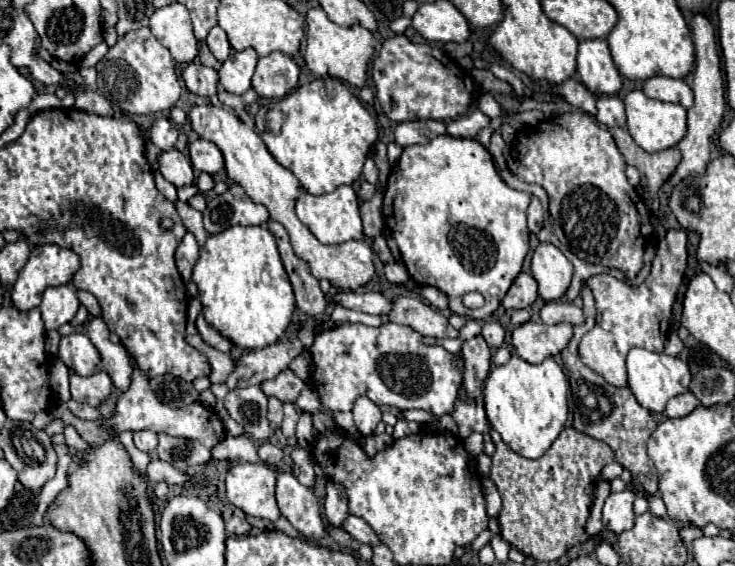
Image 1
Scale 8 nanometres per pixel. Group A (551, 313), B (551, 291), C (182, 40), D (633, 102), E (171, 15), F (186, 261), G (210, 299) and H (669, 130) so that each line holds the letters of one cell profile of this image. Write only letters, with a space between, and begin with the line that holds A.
A
B
C E
D H
F
G

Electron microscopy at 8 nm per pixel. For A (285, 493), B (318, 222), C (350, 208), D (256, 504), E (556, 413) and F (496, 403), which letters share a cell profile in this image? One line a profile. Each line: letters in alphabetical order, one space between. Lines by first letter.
A
B C
D
E F

